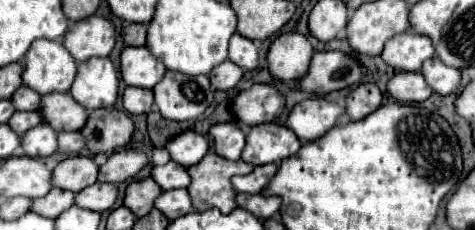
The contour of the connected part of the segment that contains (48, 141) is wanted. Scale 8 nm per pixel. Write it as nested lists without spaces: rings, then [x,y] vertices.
[[[40,123],[34,129],[28,129],[28,133],[22,133],[22,149],[28,157],[48,157],[56,153],[56,131],[50,129],[50,125]]]

